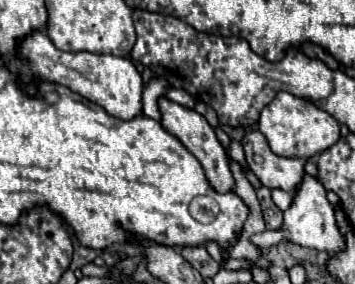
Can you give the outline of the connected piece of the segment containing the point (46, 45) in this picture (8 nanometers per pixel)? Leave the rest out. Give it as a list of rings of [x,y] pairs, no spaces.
[[[36,31],[28,35],[20,47],[20,55],[28,59],[30,69],[40,79],[46,79],[48,83],[58,83],[68,87],[70,91],[90,99],[92,103],[98,103],[108,115],[114,115],[116,119],[134,119],[134,115],[142,115],[142,77],[126,57],[116,55],[102,55],[102,53],[90,53],[90,51],[78,51],[68,53],[54,47],[50,37],[42,31]]]

